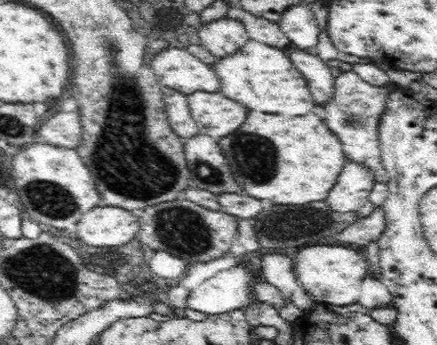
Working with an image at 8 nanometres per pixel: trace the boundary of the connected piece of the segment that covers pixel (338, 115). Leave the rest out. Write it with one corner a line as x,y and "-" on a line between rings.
345,71
335,77
335,95
327,103
317,105
324,124
332,135
341,141
341,149
349,162
361,163
371,171
376,183
387,184
387,173
380,158
378,127
387,106
387,87
373,87
357,75
356,71

